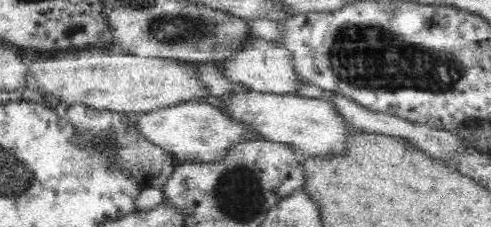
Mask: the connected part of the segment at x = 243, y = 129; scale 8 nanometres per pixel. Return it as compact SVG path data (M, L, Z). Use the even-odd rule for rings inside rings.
M185 102L169 108L161 108L147 113L137 113L137 127L147 139L157 143L176 155L180 164L199 163L215 164L227 158L229 150L243 142L265 140L265 137L243 119L235 119L225 109L211 104Z

